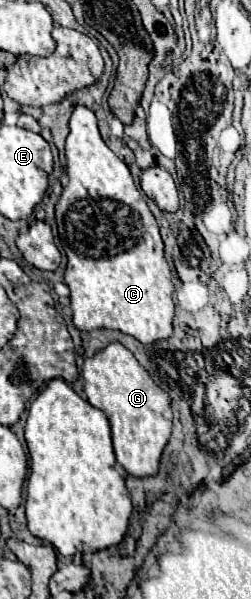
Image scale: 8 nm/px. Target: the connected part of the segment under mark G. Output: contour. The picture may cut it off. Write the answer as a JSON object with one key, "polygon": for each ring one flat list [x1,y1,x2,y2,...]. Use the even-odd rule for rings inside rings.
{"polygon":[[115,341,97,351,93,357,87,357,81,371,85,379,87,401,93,407,105,411,105,415,109,417,117,461,129,475,155,475,163,447,167,445,171,435,173,415,169,407,169,395,153,383,151,375,137,363,133,353]]}

